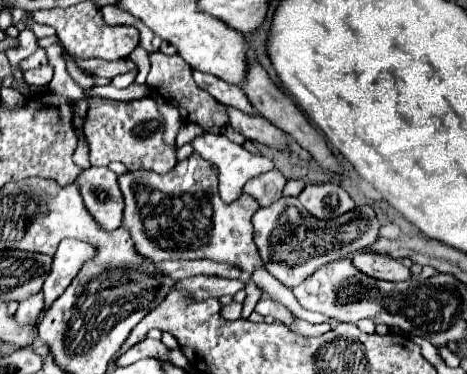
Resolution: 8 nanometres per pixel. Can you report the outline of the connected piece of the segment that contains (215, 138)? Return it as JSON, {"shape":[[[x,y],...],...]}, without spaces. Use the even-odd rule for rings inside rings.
{"shape":[[[205,133],[197,139],[193,139],[193,147],[195,151],[211,161],[213,165],[217,165],[217,169],[221,169],[221,179],[219,179],[219,193],[221,193],[221,199],[225,203],[233,203],[235,199],[239,199],[243,195],[243,187],[249,179],[257,177],[257,175],[263,175],[267,171],[271,171],[275,165],[271,159],[267,157],[261,157],[261,155],[251,155],[245,147],[229,141],[225,135],[211,135],[211,133]]]}

